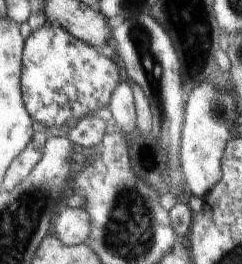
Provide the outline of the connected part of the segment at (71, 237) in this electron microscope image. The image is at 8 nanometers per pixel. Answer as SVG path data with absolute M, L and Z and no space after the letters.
M63 208L52 220L52 231L61 240L61 244L74 246L86 243L91 230L89 214L83 208Z

